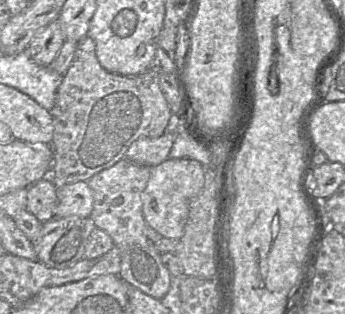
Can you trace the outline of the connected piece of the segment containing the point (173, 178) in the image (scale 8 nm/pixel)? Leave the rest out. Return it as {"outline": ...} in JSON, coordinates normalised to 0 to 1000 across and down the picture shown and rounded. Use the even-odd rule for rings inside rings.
{"outline":[[[487,503],[438,538],[426,589],[412,611],[412,682],[429,720],[470,755],[522,761],[545,691],[554,637],[586,605],[594,529],[551,503]]]}

